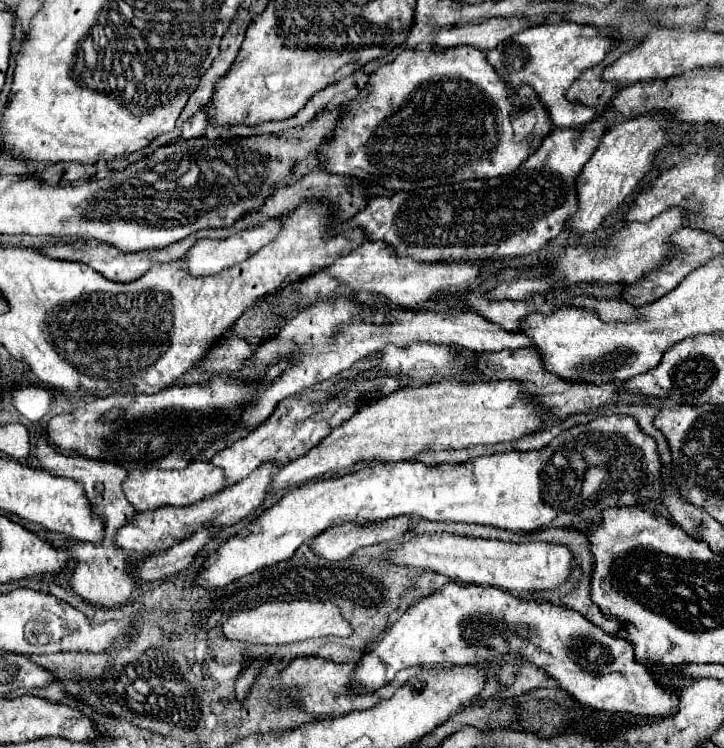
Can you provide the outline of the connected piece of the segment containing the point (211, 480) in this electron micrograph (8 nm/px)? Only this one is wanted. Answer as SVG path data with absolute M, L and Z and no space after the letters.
M207 460L191 462L183 470L133 470L129 472L127 482L123 484L127 500L139 510L157 510L161 506L189 506L207 498L209 494L217 494L223 490L223 470L217 470Z

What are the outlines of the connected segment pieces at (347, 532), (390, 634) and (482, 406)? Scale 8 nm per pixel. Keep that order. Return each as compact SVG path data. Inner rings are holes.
M397 516L397 518L389 518L385 522L369 524L369 526L355 526L355 524L333 526L329 530L323 530L315 538L311 542L311 548L321 558L343 560L359 548L373 546L385 540L399 540L405 532L411 530L411 524L413 524L413 518Z
M449 582L441 590L437 590L431 596L425 596L411 604L395 622L391 628L387 628L385 638L379 642L379 646L373 652L367 652L355 668L355 686L353 690L363 694L363 692L375 692L377 688L389 684L393 676L411 666L419 668L437 668L437 666L453 666L453 664L479 664L479 662L491 662L501 658L503 654L519 654L521 658L533 662L537 668L545 670L557 686L567 692L575 702L579 702L585 708L591 710L601 710L609 714L621 714L629 712L635 716L657 716L665 718L671 716L679 704L679 692L671 692L661 688L649 670L635 662L633 656L633 646L617 636L605 634L587 618L581 614L575 614L573 610L565 606L557 606L553 602L545 600L523 600L519 596L513 596L507 590L499 590L493 586L479 586L479 584L461 584L461 582ZM529 622L529 632L527 634L517 634L525 632Z
M441 380L433 386L401 390L379 402L369 402L353 418L343 422L343 426L327 434L319 446L303 454L303 458L281 466L269 484L267 496L313 478L339 476L357 462L409 462L425 450L459 450L475 444L511 442L533 434L543 424L543 414L547 414L545 408L525 400L519 382L463 384Z

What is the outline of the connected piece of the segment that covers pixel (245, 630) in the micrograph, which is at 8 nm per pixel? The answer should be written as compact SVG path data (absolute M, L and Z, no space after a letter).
M293 600L293 602L265 602L257 608L233 614L227 622L221 624L225 638L249 642L249 644L289 644L321 636L351 636L351 624L343 618L339 606L333 602L311 602L311 600Z

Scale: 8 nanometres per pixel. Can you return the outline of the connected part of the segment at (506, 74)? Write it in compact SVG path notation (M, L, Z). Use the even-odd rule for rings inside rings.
M559 20L551 24L549 22L535 24L507 38L495 50L487 52L487 60L491 66L495 66L495 70L503 76L503 80L509 86L519 88L521 84L529 84L543 100L553 124L557 128L563 128L563 126L579 126L595 118L593 108L567 102L565 92L573 84L573 80L579 78L583 70L597 66L611 48L615 48L615 40L607 34L601 36L599 30L595 30L595 26Z

